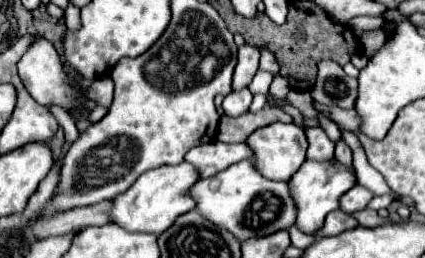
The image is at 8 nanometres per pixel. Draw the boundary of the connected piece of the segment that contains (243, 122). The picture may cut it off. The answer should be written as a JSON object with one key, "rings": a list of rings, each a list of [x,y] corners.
{"rings":[[[261,109],[257,113],[245,113],[241,117],[221,117],[217,139],[225,143],[243,143],[247,135],[251,135],[255,129],[271,125],[279,121],[279,115],[283,115],[281,121],[291,123],[291,117],[285,113],[279,113],[279,109]]]}

